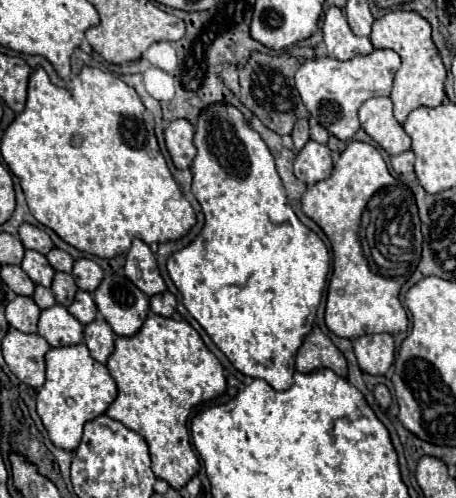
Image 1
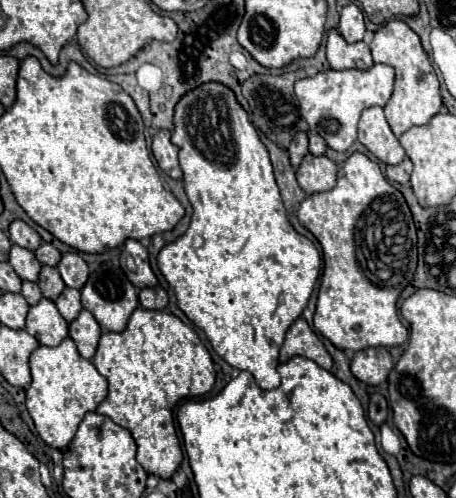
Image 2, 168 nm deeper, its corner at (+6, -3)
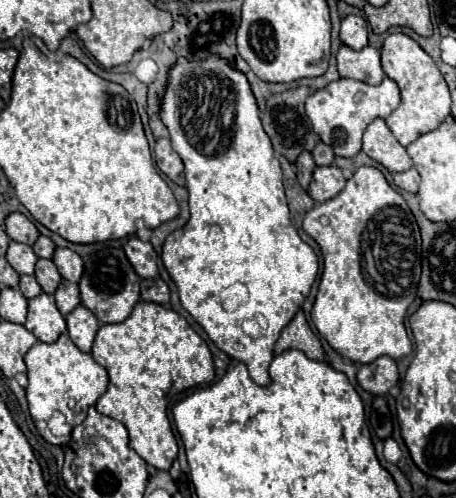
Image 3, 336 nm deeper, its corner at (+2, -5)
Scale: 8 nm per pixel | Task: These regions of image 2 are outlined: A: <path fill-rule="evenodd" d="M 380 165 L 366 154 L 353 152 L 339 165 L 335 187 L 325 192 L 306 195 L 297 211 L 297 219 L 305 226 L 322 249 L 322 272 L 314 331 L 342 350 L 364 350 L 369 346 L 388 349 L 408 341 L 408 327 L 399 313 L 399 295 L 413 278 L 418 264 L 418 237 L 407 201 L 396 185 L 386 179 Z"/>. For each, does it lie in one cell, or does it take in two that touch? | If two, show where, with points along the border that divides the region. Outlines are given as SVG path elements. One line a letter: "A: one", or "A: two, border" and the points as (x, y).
A: one

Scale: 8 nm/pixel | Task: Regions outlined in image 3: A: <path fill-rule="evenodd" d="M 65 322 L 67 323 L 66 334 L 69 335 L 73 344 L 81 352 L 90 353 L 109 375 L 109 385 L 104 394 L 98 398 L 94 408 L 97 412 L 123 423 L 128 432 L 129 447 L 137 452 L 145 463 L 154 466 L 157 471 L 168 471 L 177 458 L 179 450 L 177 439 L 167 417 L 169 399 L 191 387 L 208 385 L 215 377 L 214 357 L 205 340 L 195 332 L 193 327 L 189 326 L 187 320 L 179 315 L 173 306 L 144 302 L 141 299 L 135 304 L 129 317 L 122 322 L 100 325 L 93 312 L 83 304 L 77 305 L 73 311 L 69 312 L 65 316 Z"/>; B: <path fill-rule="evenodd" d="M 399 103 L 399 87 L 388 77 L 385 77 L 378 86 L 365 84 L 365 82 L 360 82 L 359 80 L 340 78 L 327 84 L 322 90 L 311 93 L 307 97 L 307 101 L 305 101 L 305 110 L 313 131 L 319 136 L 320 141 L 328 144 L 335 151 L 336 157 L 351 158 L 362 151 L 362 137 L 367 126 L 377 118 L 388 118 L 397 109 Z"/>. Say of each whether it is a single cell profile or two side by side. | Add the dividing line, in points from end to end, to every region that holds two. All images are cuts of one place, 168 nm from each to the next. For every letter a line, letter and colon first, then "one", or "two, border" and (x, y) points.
A: two, border (100, 325), (93, 336), (90, 353)
B: one

